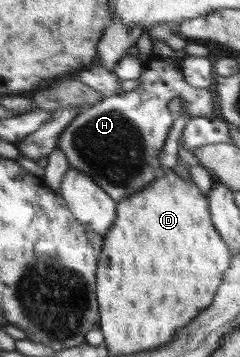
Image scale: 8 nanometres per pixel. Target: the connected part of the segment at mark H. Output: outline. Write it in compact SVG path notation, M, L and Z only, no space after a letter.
M156 57L145 64L138 80L141 85L137 89L125 93L121 92L119 95L105 95L97 104L81 111L65 127L65 130L62 130L56 142L56 149L66 154L70 168L94 178L95 182L107 194L110 194L110 198L115 200L116 204L131 195L135 195L135 193L143 191L143 189L147 189L155 181L155 172L164 169L159 164L160 153L174 124L174 115L167 109L169 100L177 95L183 97L187 112L191 117L213 114L213 97L215 94L212 88L195 88L187 84L180 66L177 69L170 62Z

